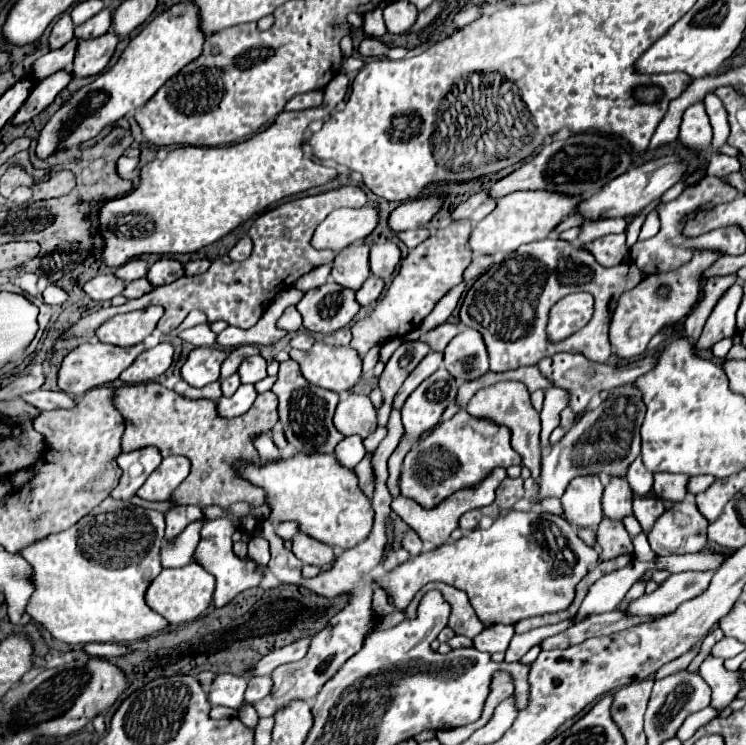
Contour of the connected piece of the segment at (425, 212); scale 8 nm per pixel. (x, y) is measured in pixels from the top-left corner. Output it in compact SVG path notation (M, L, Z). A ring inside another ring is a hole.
M432 195L432 197L420 197L408 203L398 205L390 217L388 217L388 227L392 231L408 231L408 229L416 229L416 227L424 227L434 215L436 211L442 207L442 197Z

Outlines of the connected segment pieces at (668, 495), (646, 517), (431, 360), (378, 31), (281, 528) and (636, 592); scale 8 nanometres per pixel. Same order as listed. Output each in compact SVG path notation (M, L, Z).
M674 473L654 475L654 493L660 499L670 501L670 503L684 501L688 495L688 491L686 491L688 479L690 479L688 475L674 475Z
M632 495L632 503L634 503L634 515L640 521L644 533L648 533L652 529L652 525L656 523L656 519L666 511L664 503L658 503L658 499L652 495L648 495L648 497Z
M430 351L430 353L420 361L420 365L412 371L412 375L404 381L404 387L398 391L398 395L396 395L396 399L394 399L394 407L400 409L400 407L404 405L404 401L408 399L408 395L410 395L418 385L420 385L424 379L428 379L434 371L438 371L440 363L442 363L442 353Z
M376 7L374 11L364 15L364 33L366 37L380 37L386 33L386 25L382 19L382 7Z
M284 521L284 523L278 523L276 525L276 533L282 537L282 539L292 539L296 533L300 531L300 527L298 527L298 523L296 521Z
M643 581L636 582L630 588L628 593L626 594L626 597L624 597L624 601L620 603L620 607L618 607L618 609L622 611L622 609L624 609L624 603L628 603L628 599L637 599L638 597L643 595L645 593L646 585L647 585L647 582L643 582Z

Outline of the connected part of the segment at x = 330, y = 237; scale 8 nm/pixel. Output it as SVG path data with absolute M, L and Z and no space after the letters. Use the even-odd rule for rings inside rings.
M372 207L336 209L314 231L312 247L342 251L354 241L366 239L378 225L378 211Z

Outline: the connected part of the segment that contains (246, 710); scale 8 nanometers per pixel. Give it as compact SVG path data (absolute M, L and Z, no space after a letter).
M244 701L244 703L240 705L238 717L240 717L240 721L242 721L246 727L256 727L256 723L258 723L258 713L256 713L254 707L250 707L248 701Z

